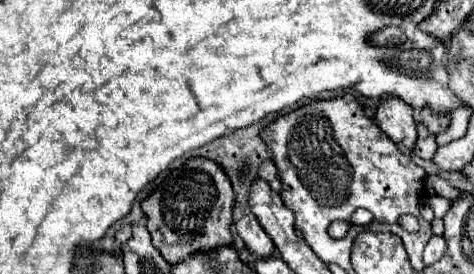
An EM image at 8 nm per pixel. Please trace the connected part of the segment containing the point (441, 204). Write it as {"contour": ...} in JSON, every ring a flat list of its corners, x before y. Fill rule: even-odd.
{"contour":[[431,196,429,198,429,206,433,208,435,218,443,218,449,212,451,204,453,204,453,200,447,200,447,198,441,198,441,196]]}

